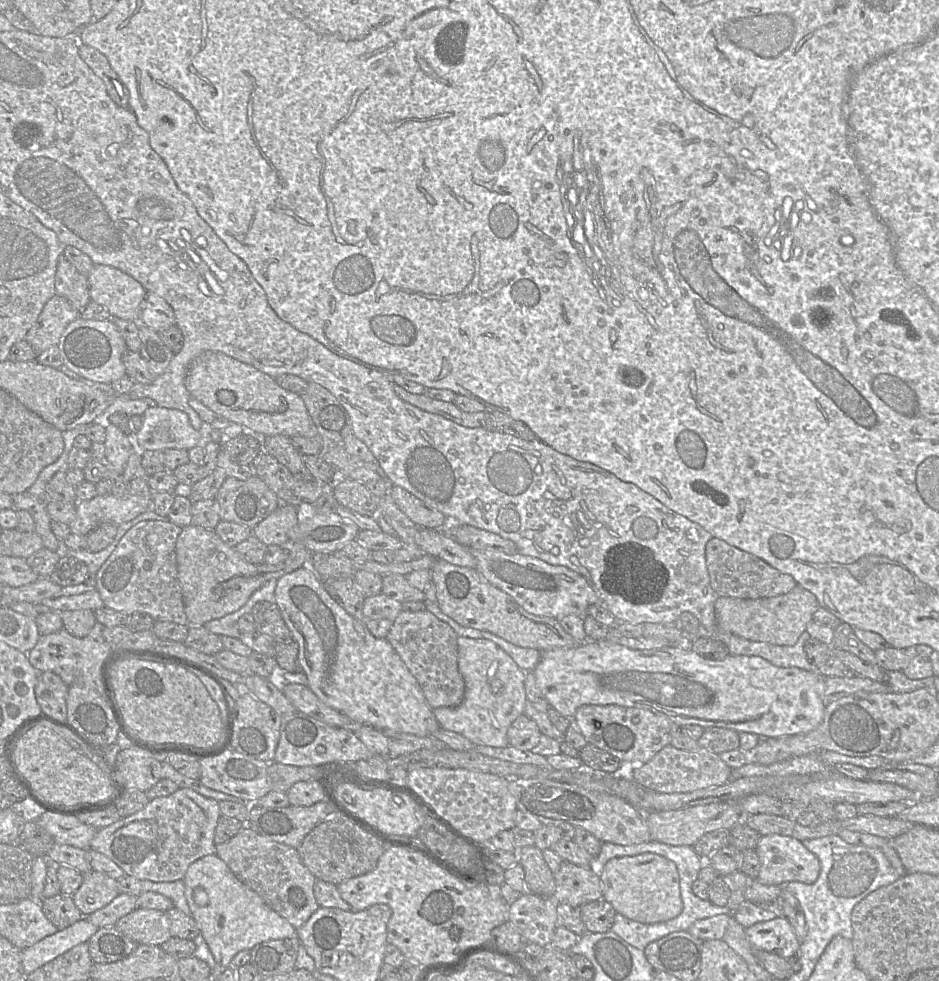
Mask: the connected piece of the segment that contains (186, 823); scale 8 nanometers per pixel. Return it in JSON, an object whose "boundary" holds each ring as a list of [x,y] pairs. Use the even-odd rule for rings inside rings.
{"boundary":[[[179,788],[169,796],[150,800],[142,810],[99,829],[90,843],[90,848],[113,860],[126,875],[141,881],[174,882],[184,878],[193,862],[216,854],[214,833],[220,816],[218,801],[204,797],[192,789]]]}

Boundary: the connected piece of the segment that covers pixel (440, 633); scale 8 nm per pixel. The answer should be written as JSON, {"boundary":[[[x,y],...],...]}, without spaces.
{"boundary":[[[403,610],[395,619],[387,640],[417,679],[429,706],[457,707],[465,695],[465,681],[458,669],[458,635],[428,610]]]}

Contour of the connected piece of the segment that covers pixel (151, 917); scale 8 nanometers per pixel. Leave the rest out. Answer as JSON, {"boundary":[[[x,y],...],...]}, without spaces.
{"boundary":[[[137,908],[114,927],[139,945],[161,946],[171,938],[166,913],[154,909]]]}

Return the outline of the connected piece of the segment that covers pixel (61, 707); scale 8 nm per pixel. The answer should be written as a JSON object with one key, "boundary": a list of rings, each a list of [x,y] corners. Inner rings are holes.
{"boundary":[[[51,671],[39,672],[35,686],[35,696],[41,707],[41,713],[59,721],[68,722],[68,688],[69,686],[57,674]]]}

